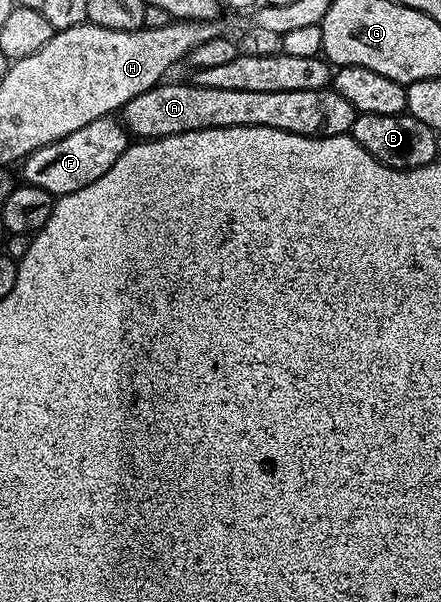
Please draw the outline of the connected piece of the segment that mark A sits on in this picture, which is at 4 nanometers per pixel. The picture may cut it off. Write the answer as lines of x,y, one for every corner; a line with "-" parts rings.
158,83
147,92
134,96
122,107
120,118
127,133
140,140
151,138
167,138
179,135
180,132
204,131
214,127
272,127
280,128
280,132
292,132
309,138
327,138
349,134
356,117
356,111
344,96
340,96
333,88
313,90
312,92
253,92
247,90
223,90
219,88
198,87
194,83
168,84

